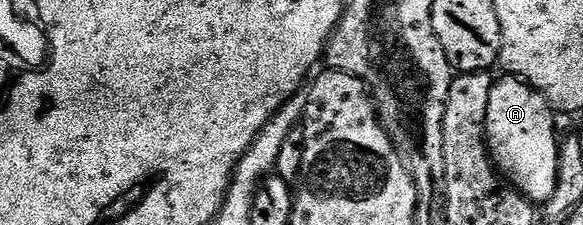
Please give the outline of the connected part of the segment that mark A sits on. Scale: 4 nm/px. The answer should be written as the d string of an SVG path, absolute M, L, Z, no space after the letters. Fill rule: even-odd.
M499 78L492 97L488 97L486 145L490 148L490 158L510 186L535 205L546 204L552 193L556 193L560 135L554 132L554 118L549 101L522 79Z

